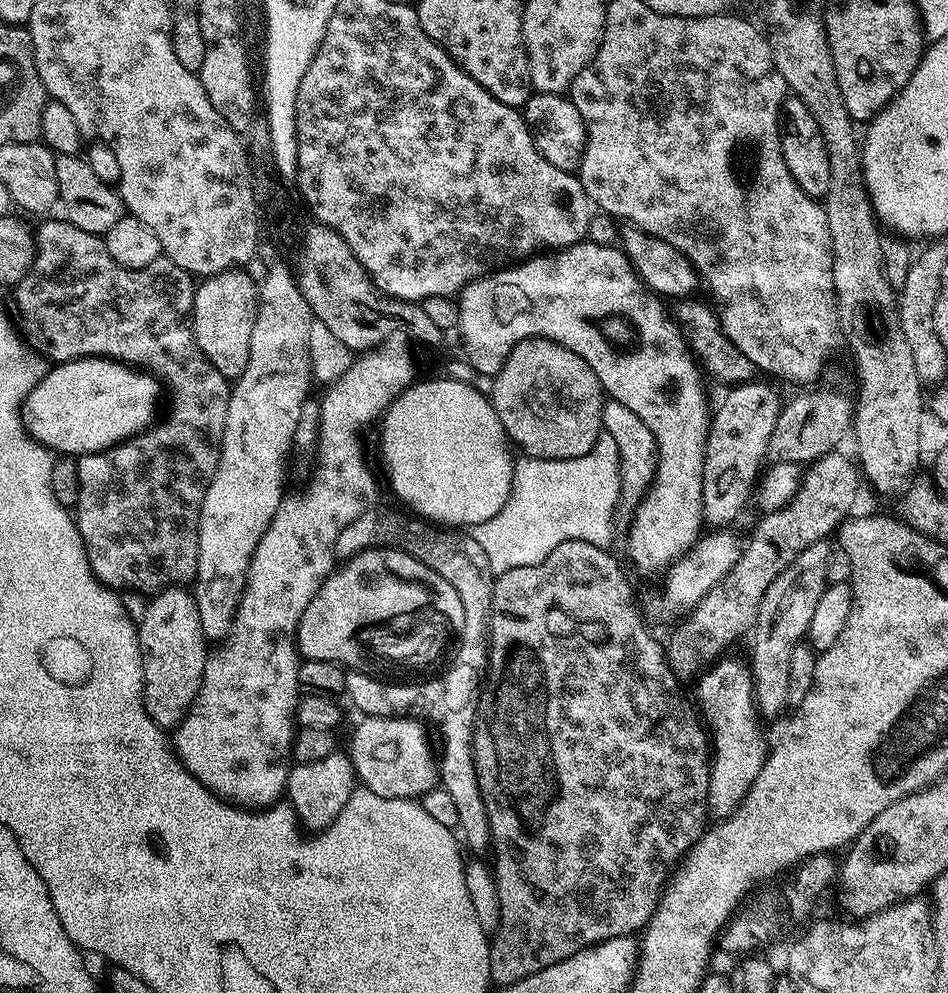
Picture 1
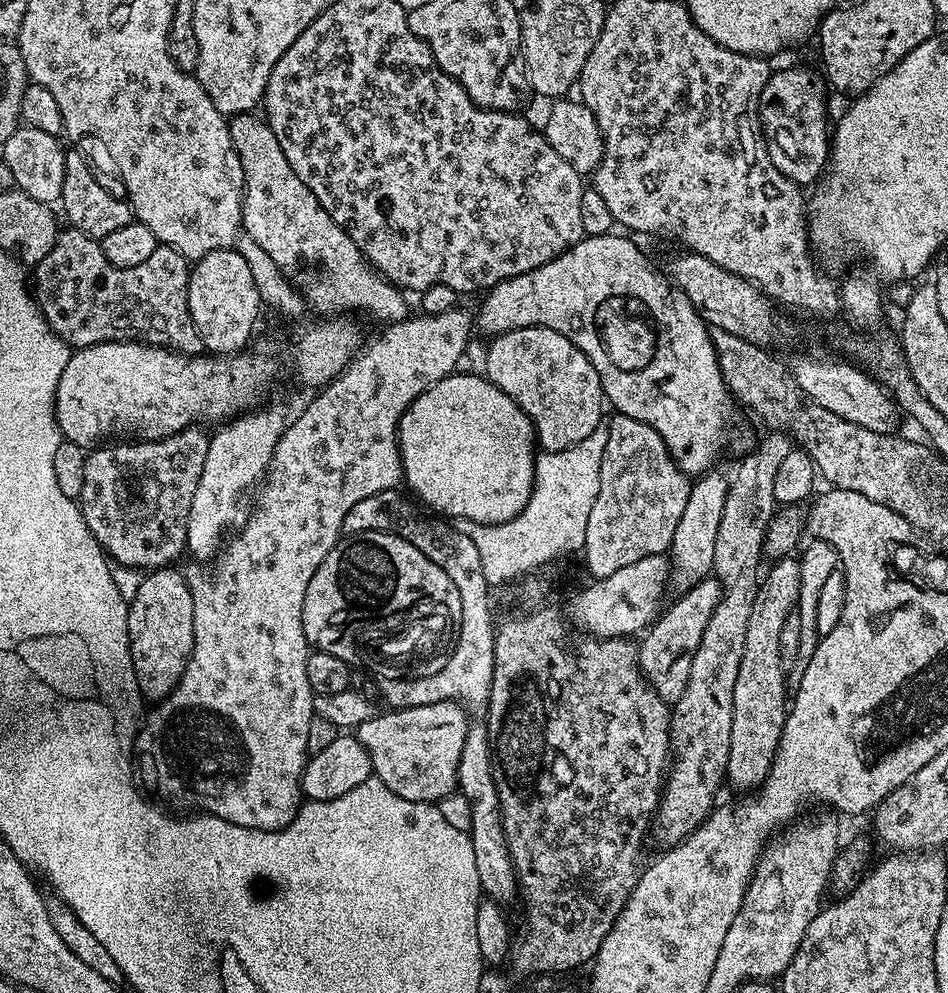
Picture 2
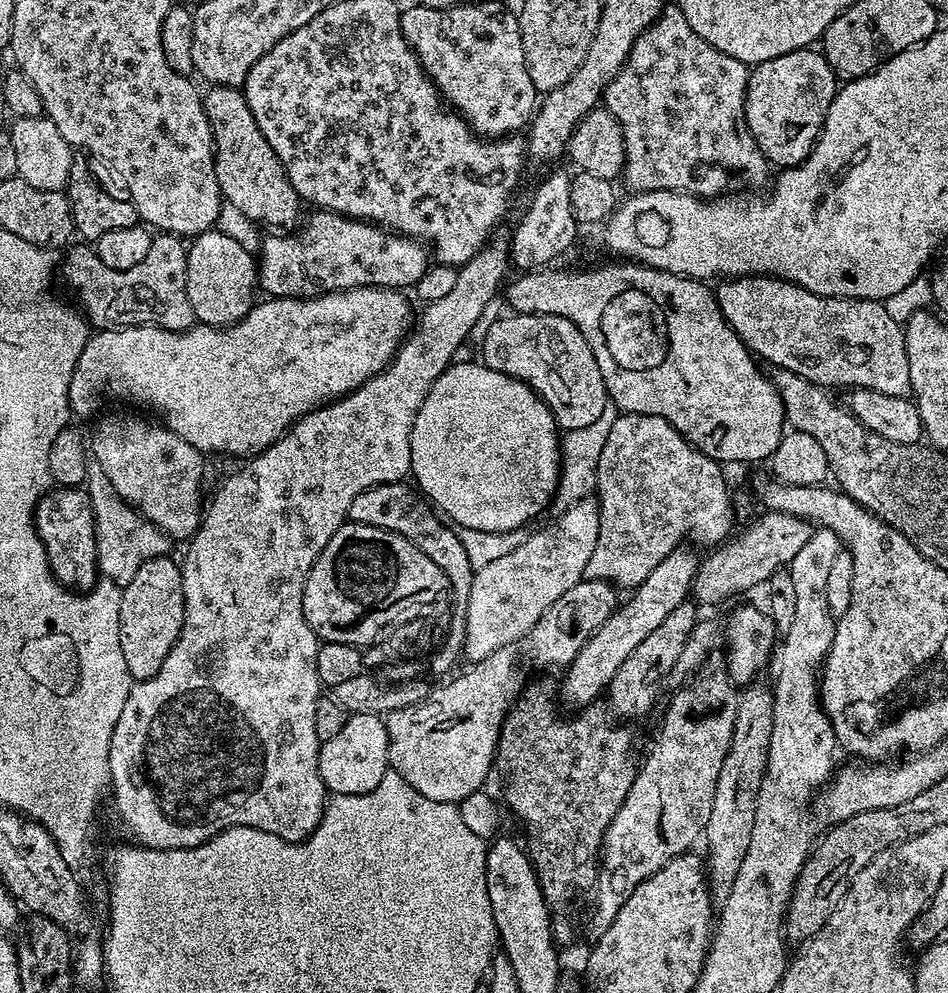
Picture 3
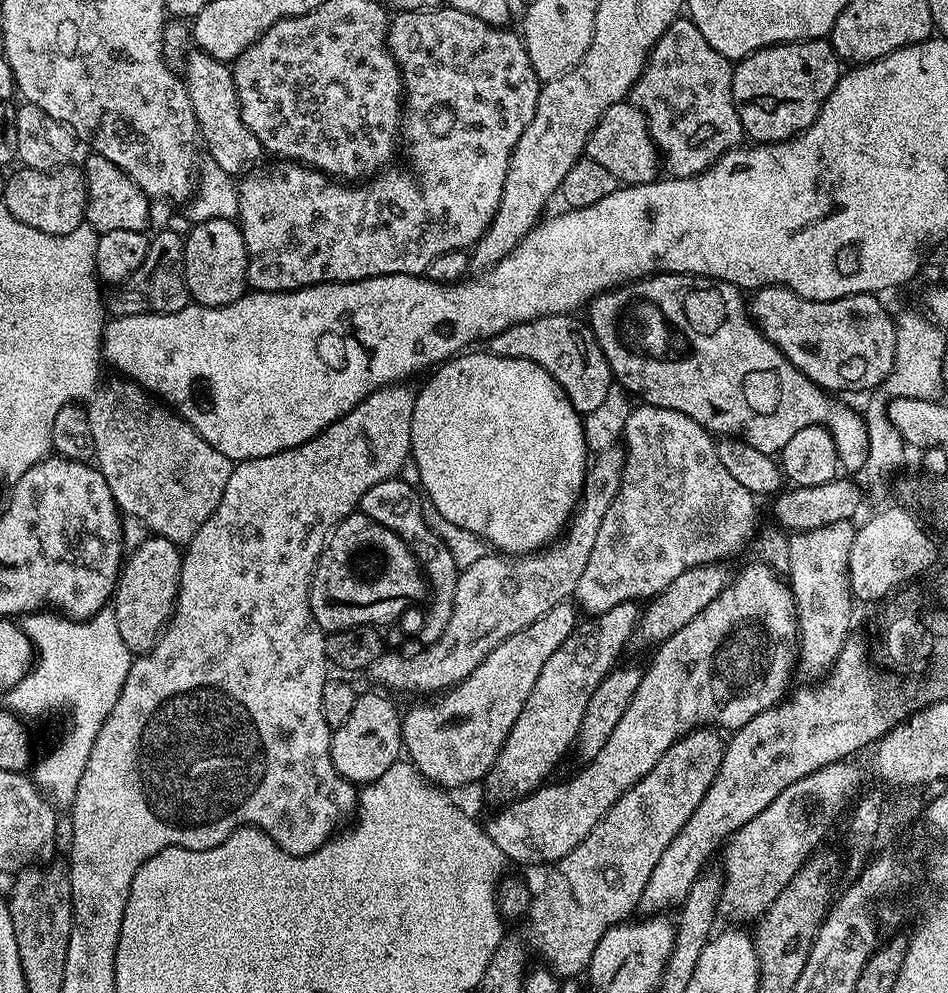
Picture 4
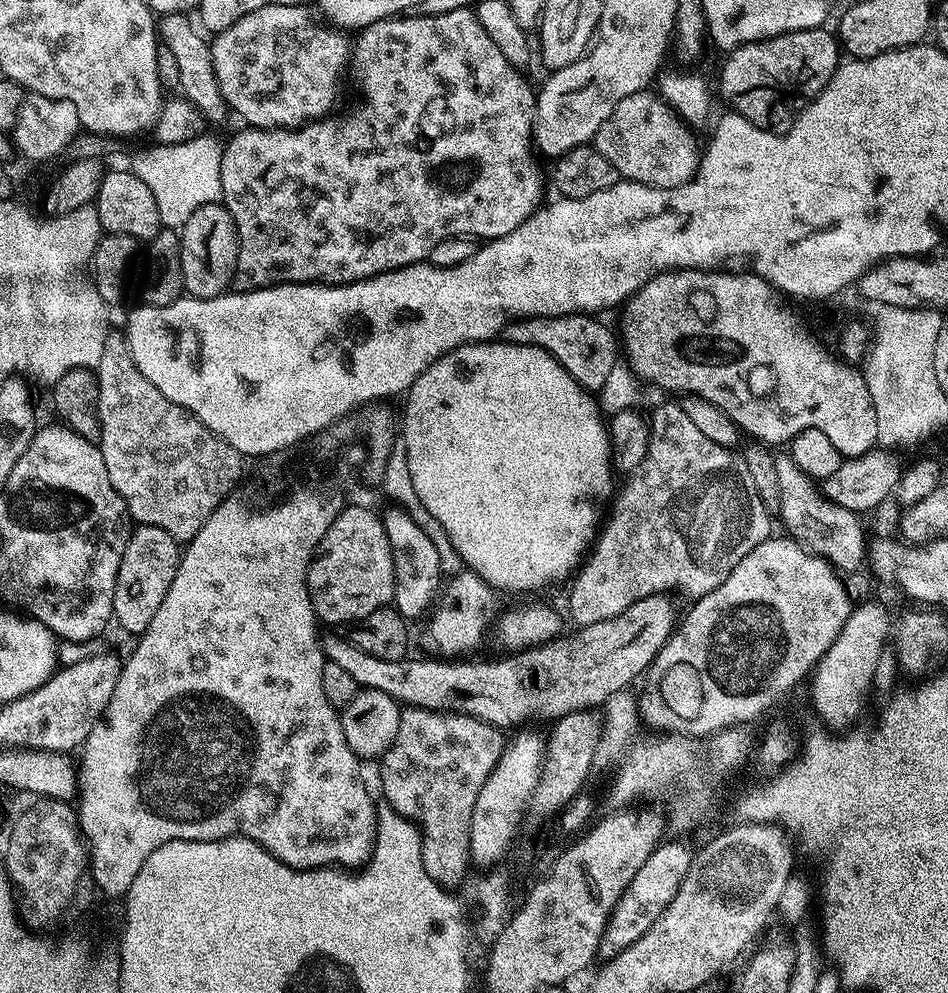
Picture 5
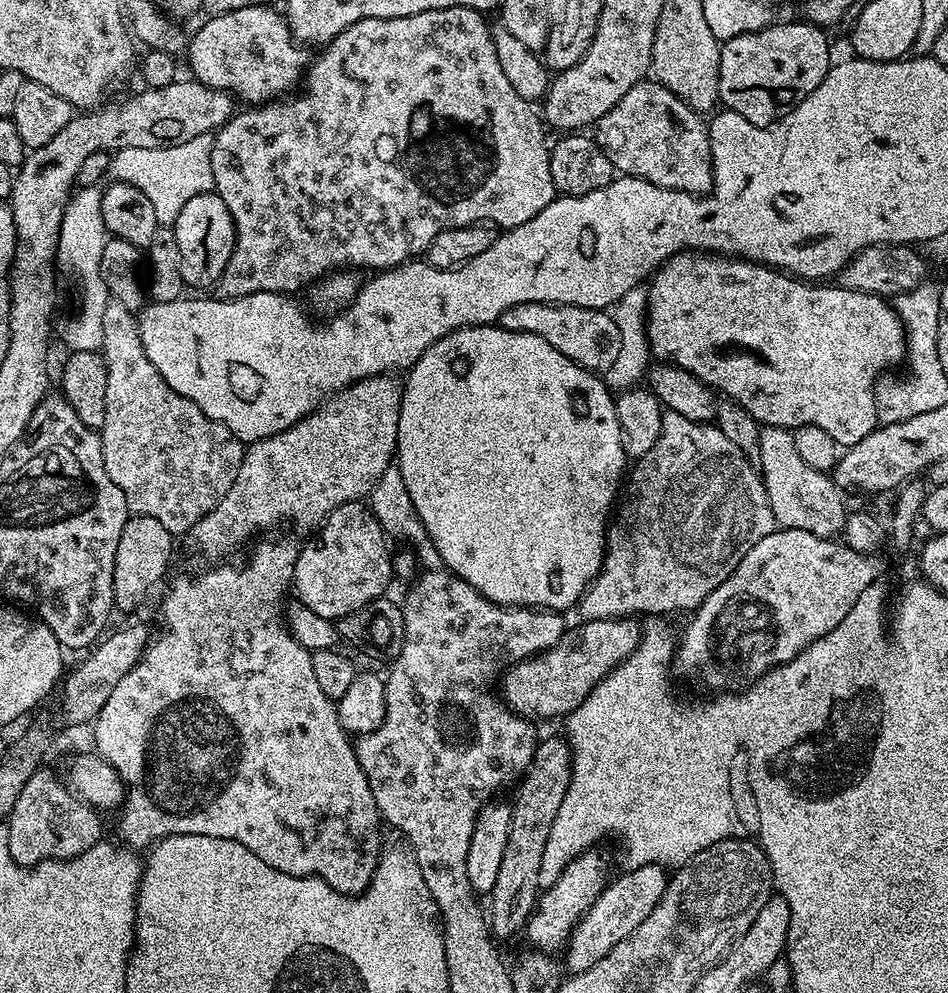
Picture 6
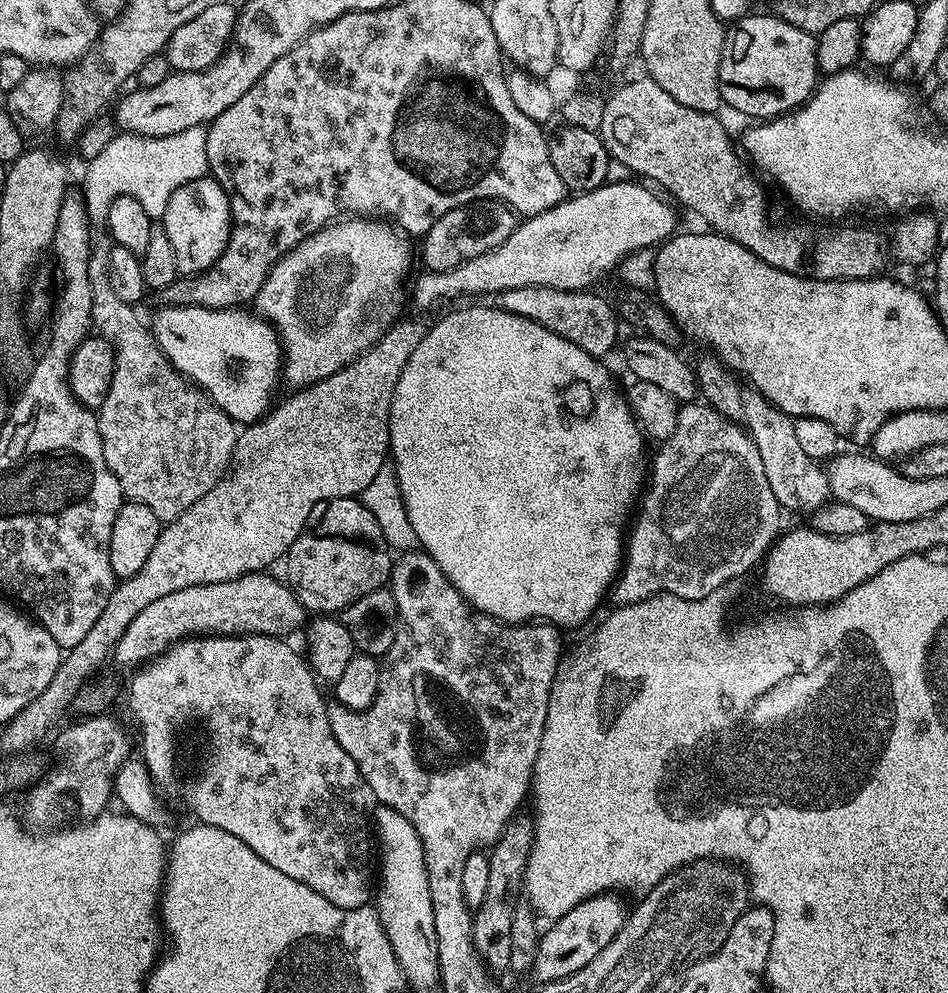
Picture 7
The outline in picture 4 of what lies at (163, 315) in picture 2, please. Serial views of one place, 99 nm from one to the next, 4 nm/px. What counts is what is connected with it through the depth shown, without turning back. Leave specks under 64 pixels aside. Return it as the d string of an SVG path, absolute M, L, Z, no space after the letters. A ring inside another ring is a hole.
M160 232L151 237L146 262L134 270L130 279L119 285L117 296L109 295L106 308L113 317L133 316L136 312L177 312L190 302L184 277L185 237L176 232Z

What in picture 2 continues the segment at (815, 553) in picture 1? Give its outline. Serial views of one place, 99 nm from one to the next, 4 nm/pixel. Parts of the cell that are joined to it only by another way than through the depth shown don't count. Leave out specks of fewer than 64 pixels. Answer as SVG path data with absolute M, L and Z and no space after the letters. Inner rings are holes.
M780 558L775 561L776 564L768 572L768 577L763 577L762 583L756 589L756 601L752 607L750 614L750 626L746 626L746 646L742 650L742 666L738 666L738 678L734 682L734 710L732 711L732 725L730 726L730 758L728 759L728 770L726 773L727 783L733 784L736 788L748 788L744 790L756 790L764 783L768 776L768 771L772 769L772 763L776 757L778 750L778 742L782 738L782 730L784 729L784 718L786 715L786 696L784 700L784 677L786 671L782 666L779 656L779 639L781 637L782 626L786 624L787 616L794 611L800 603L800 562L796 558Z

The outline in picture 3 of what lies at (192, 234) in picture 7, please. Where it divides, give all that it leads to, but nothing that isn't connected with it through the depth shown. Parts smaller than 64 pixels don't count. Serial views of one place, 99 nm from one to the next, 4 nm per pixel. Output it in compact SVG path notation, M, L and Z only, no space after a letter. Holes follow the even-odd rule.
M209 230L188 244L186 290L190 294L192 315L199 323L222 328L246 315L254 303L252 295L258 292L258 264L253 253L242 250L225 232Z

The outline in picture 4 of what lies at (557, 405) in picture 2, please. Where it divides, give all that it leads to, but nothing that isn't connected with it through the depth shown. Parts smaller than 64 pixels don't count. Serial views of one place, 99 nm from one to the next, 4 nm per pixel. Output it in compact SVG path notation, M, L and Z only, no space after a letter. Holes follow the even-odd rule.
M572 314L547 316L502 330L487 341L487 351L506 358L526 358L546 370L562 386L577 412L595 410L614 386L614 377L591 327Z

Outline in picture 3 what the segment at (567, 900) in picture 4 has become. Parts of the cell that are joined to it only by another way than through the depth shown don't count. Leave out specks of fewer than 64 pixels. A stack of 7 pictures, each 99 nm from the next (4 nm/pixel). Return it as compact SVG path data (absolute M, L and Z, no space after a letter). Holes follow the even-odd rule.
M723 667L707 668L693 675L689 679L693 680L685 688L678 689L669 702L664 712L664 721L660 724L660 733L648 757L645 760L643 757L639 765L630 786L630 794L626 794L622 806L606 830L594 885L596 901L592 904L593 937L598 938L610 926L610 922L614 922L626 898L634 894L643 880L653 876L660 868L665 868L675 856L682 856L689 851L693 847L692 843L701 839L704 827L708 825L710 806L714 806L714 790L718 786L718 773L722 771L722 762L726 762L734 734L738 688Z

